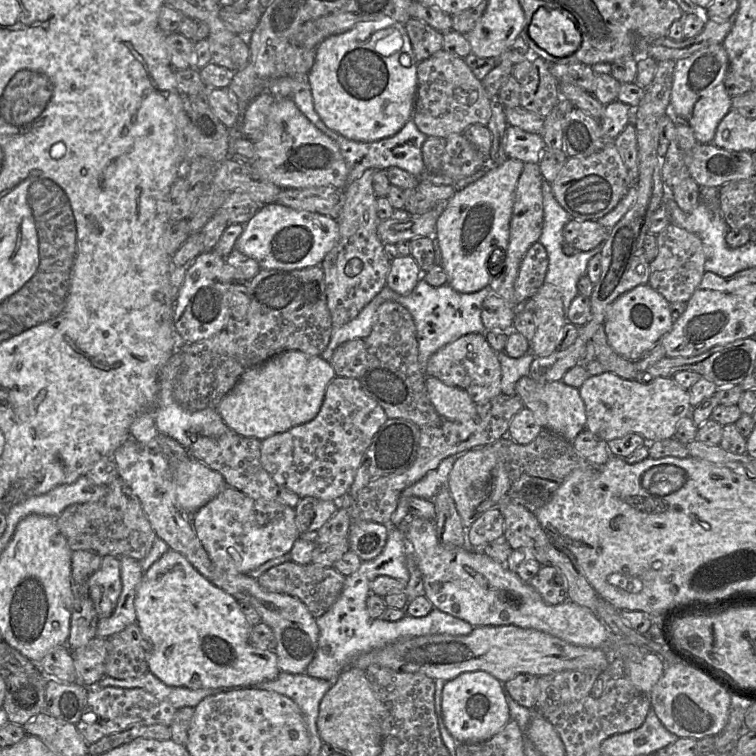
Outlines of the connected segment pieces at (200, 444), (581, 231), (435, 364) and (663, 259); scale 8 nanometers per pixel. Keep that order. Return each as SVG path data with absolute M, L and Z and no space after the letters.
M228 430L217 438L197 436L197 439L192 441L190 455L198 461L206 464L211 469L219 472L224 477L224 480L229 487L233 487L243 492L252 499L263 500L265 502L277 502L292 508L296 508L301 500L296 493L277 484L271 475L263 468L261 464L261 441L257 438L244 437L236 434L232 430Z
M571 219L563 228L563 239L577 251L590 251L605 242L609 230L597 221Z
M479 333L466 334L437 350L428 360L426 377L435 377L442 383L465 390L477 404L501 394L501 368L495 352Z
M668 224L656 235L657 255L649 263L648 285L669 303L686 303L705 273L705 254L701 239L680 227Z

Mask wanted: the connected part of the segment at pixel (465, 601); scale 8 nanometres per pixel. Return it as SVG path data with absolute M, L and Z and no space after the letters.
M410 517L403 531L408 552L416 558L422 573L424 596L434 608L473 627L514 625L542 631L574 645L600 648L607 655L609 663L615 657L622 657L625 663L624 677L646 694L651 692L663 675L666 665L659 656L614 635L589 608L570 600L549 605L529 583L482 551L472 552L463 547L442 545L437 538L434 521Z

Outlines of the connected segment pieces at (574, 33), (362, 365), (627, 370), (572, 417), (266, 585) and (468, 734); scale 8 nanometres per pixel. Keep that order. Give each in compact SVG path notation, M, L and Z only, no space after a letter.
M540 7L532 17L528 32L537 46L548 54L554 57L566 57L572 55L582 42L581 33L575 24L575 18L566 11Z
M357 338L339 345L330 363L337 377L359 379L367 368L367 350L364 340Z
M603 325L594 333L590 343L594 347L595 360L600 362L607 372L614 373L626 380L634 380L638 377L639 372L636 370L634 363L619 356L610 347Z
M528 376L521 377L515 384L515 393L524 407L529 409L542 429L554 432L569 442L586 427L586 413L579 390L566 385L561 380L539 383Z
M291 560L272 567L261 575L257 581L268 592L287 594L302 601L313 615L318 618L326 613L339 598L346 577L334 567L324 567L318 564L300 565Z
M485 671L464 672L445 682L441 699L444 725L457 743L476 743L490 739L510 720L505 689Z

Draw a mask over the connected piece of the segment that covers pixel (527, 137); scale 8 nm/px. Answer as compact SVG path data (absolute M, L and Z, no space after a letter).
M507 126L504 135L504 150L508 158L525 163L540 162L545 150L541 134L529 133L518 127Z

